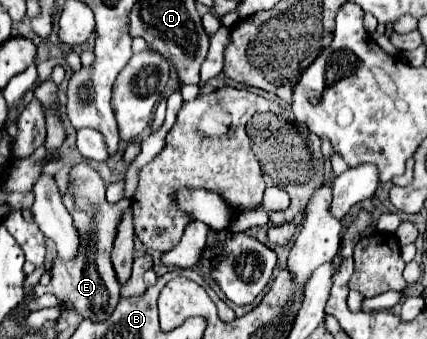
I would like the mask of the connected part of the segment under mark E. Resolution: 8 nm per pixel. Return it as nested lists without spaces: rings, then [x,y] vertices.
[[[77,164],[71,170],[71,182],[69,182],[69,190],[63,196],[63,204],[69,210],[69,214],[73,216],[75,226],[79,228],[79,234],[83,236],[81,240],[81,248],[75,260],[71,262],[63,262],[59,256],[55,258],[55,266],[51,270],[53,280],[43,286],[38,283],[32,289],[32,297],[38,299],[46,293],[55,294],[57,300],[65,306],[65,308],[73,308],[75,314],[79,314],[85,320],[105,320],[107,316],[111,316],[111,312],[115,310],[119,298],[121,298],[121,284],[115,276],[113,264],[111,264],[111,248],[113,248],[113,240],[115,240],[115,232],[117,232],[117,224],[121,220],[121,214],[129,208],[129,200],[123,198],[117,204],[109,204],[105,200],[105,182],[103,178],[87,164]]]

